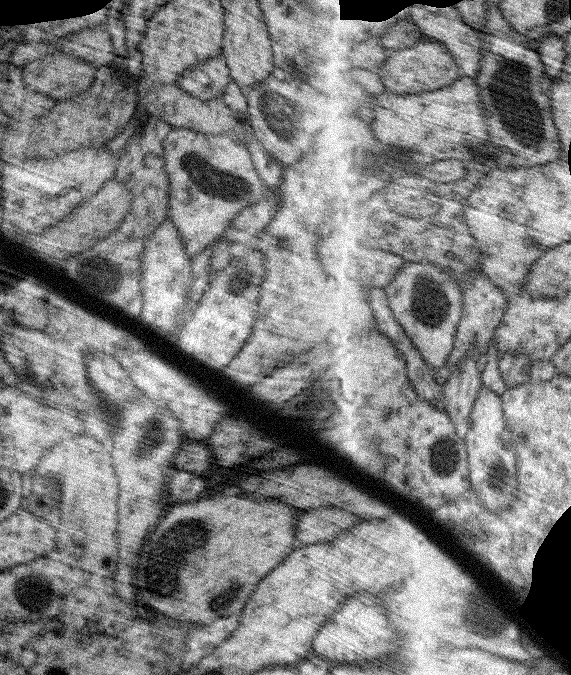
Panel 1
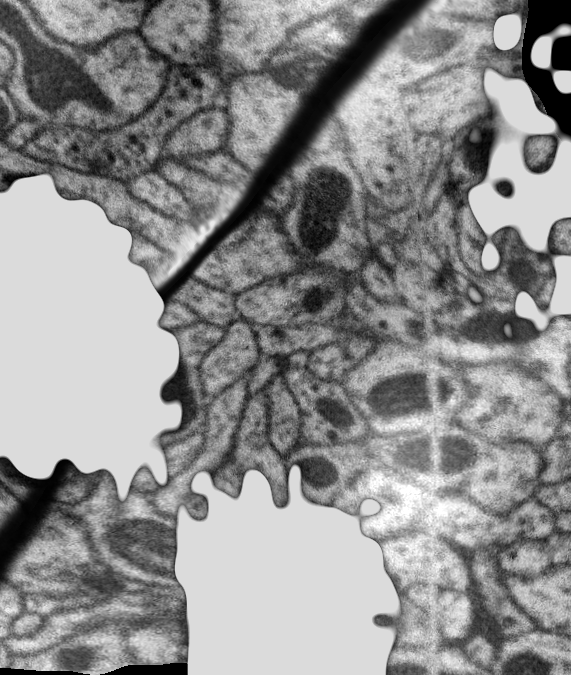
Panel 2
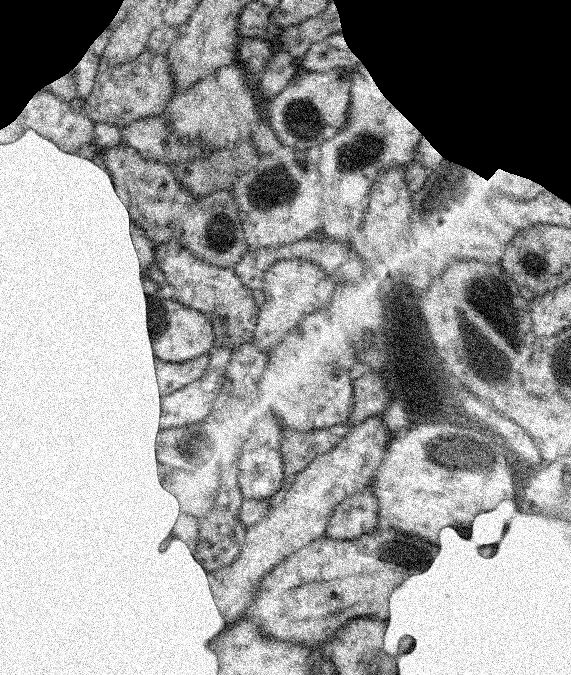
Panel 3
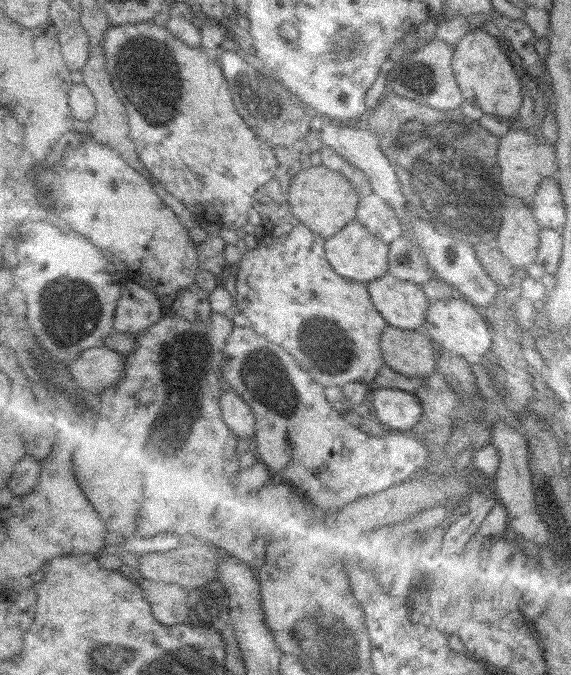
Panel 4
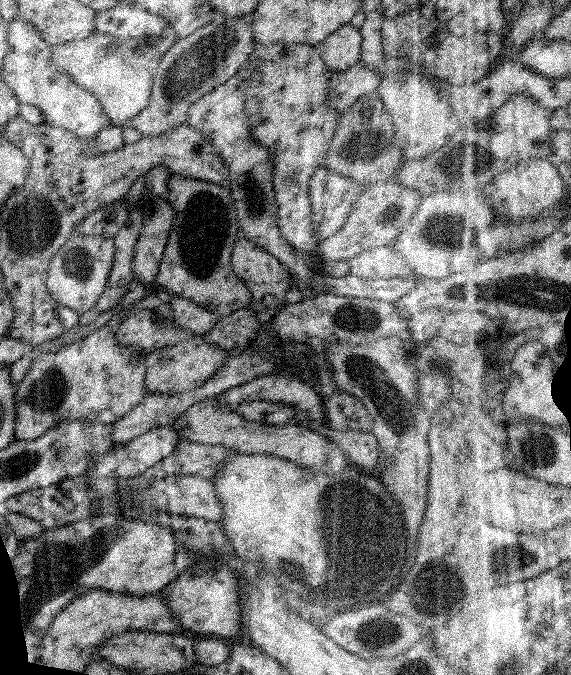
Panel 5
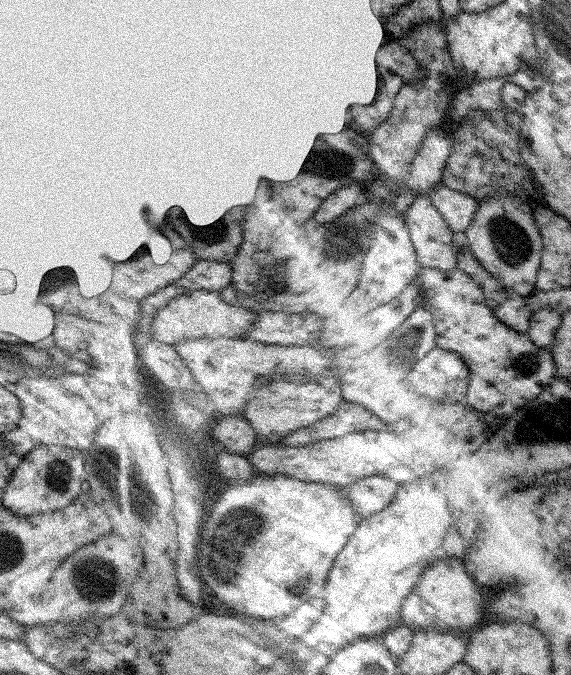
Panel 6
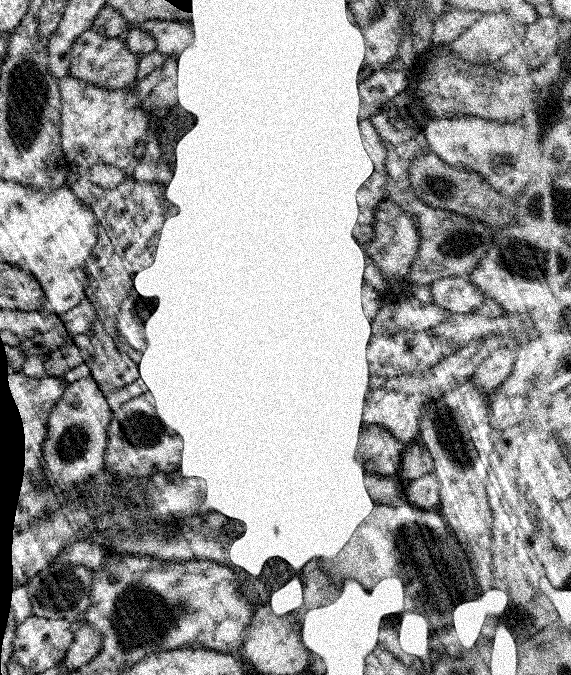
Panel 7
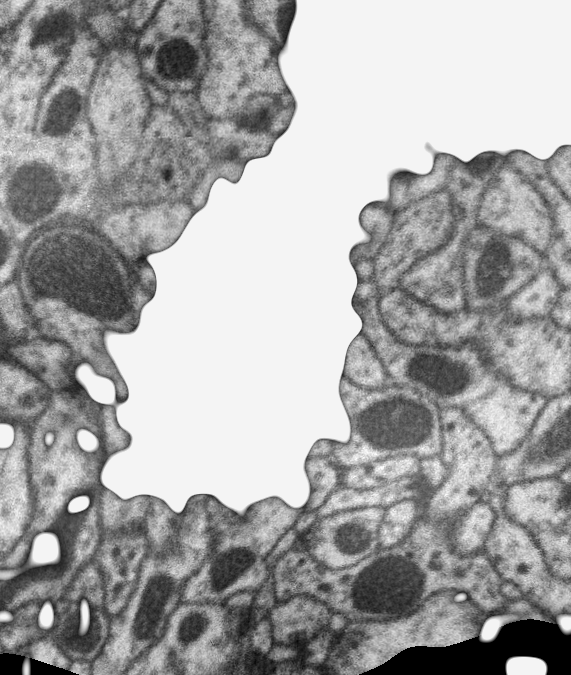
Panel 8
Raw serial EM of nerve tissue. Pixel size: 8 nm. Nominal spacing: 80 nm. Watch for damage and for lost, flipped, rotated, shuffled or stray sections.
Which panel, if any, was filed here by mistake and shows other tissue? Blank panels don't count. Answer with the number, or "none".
4

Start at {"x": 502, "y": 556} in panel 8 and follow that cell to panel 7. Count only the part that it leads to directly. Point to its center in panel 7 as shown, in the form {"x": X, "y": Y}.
{"x": 97, "y": 126}

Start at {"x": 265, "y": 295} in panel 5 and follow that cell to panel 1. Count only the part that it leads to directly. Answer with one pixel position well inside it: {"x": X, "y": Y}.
{"x": 222, "y": 324}

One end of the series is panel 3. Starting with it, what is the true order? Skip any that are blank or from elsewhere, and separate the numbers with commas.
3, 6, 1, 7, 2, 5, 8

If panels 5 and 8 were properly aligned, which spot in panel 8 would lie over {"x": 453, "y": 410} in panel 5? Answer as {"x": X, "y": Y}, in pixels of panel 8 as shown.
{"x": 206, "y": 168}

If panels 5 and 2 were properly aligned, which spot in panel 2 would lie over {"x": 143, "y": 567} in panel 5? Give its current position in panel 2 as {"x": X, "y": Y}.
{"x": 131, "y": 66}

